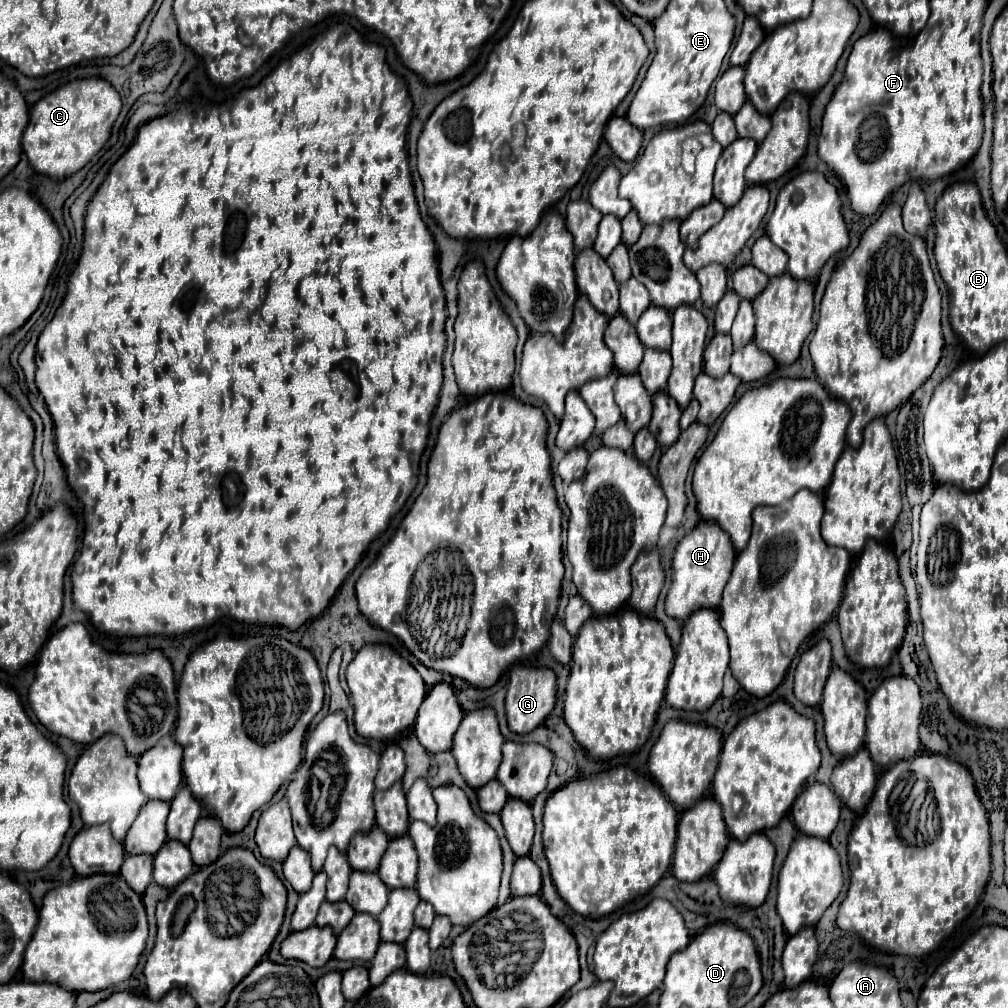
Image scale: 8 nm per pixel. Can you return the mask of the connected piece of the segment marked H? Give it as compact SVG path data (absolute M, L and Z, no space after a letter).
M700 522L674 548L672 580L666 594L666 614L678 622L684 622L688 616L692 616L692 612L696 612L696 608L718 608L734 558L736 552L726 532L712 522Z

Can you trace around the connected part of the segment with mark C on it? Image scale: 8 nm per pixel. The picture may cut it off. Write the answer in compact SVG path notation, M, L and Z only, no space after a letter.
M102 78L70 82L38 100L30 110L30 122L22 136L22 150L30 166L44 176L66 180L84 168L108 142L112 126L120 114L118 92Z

